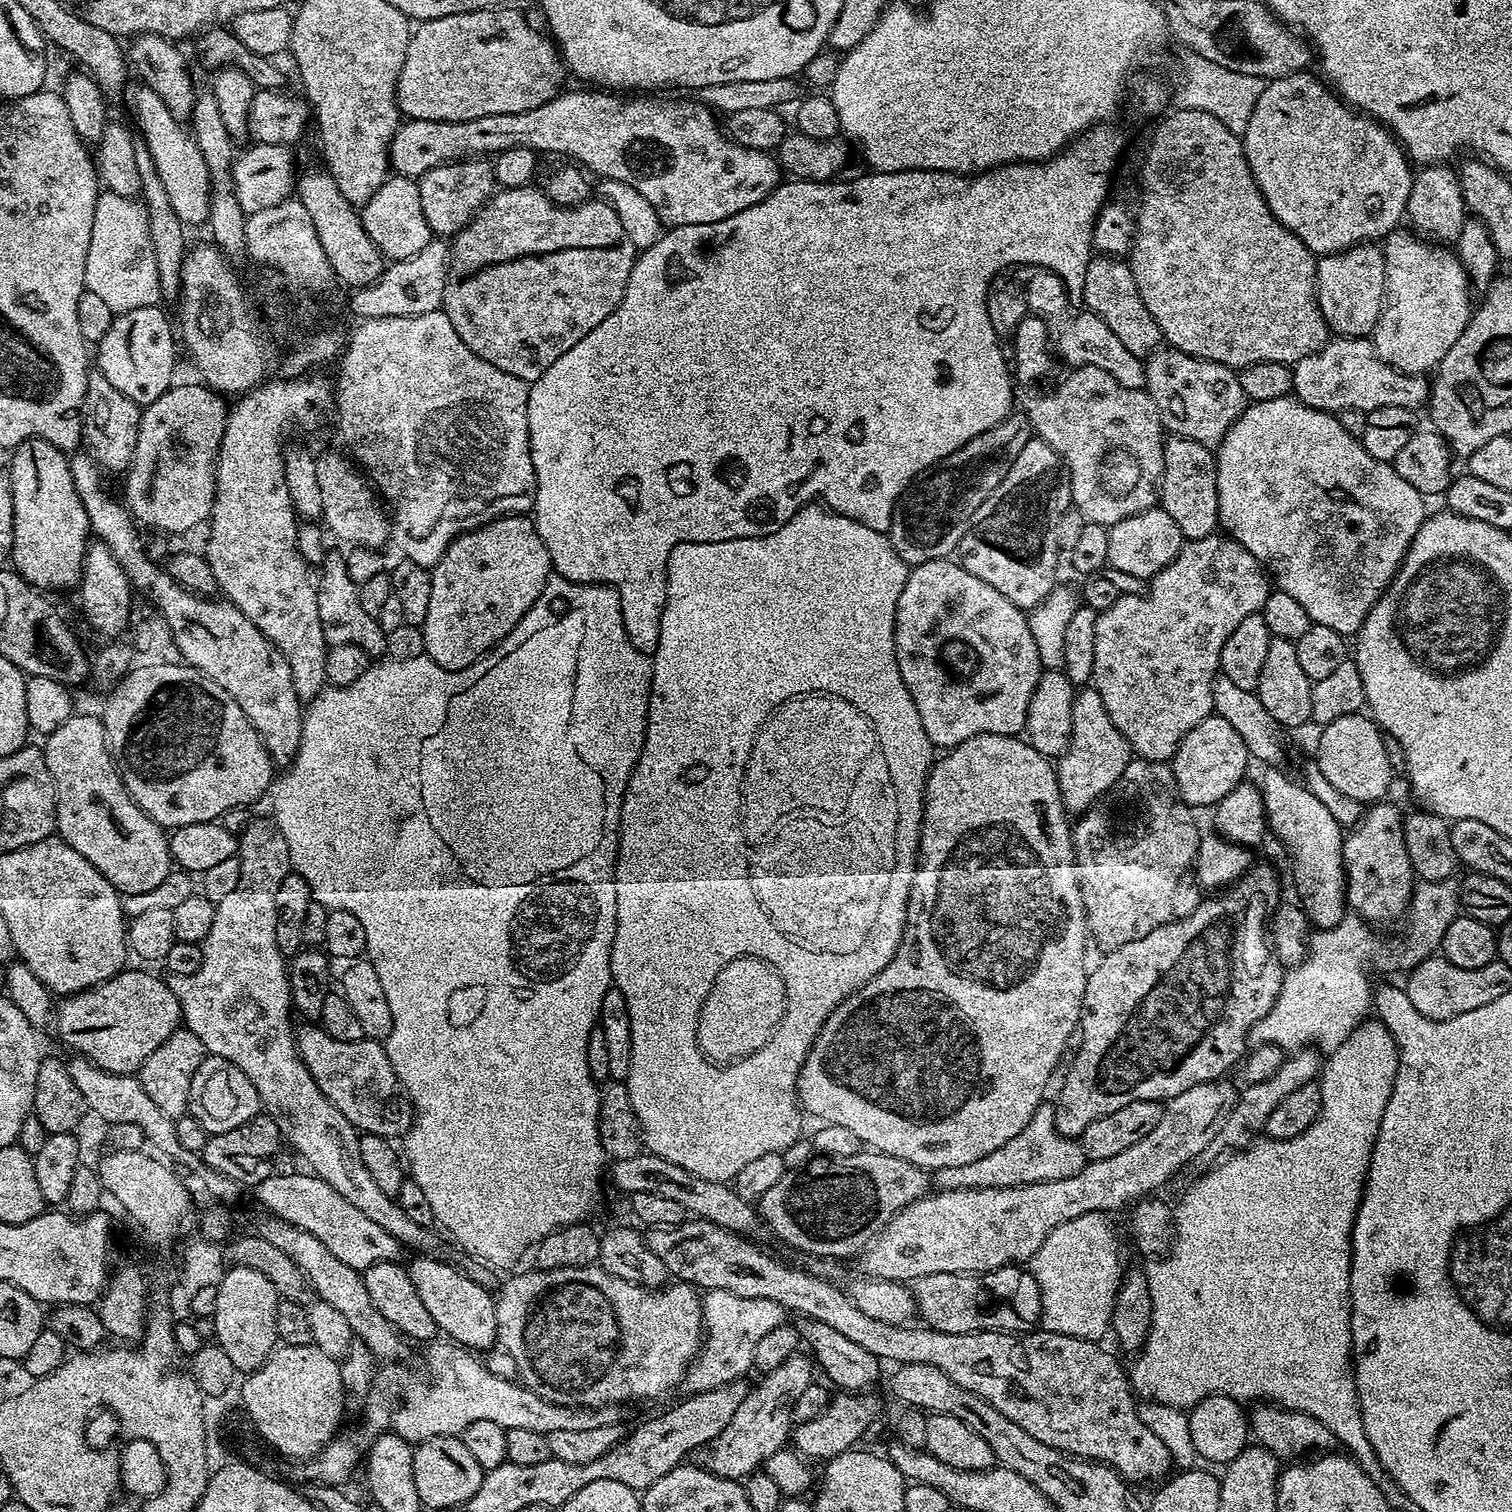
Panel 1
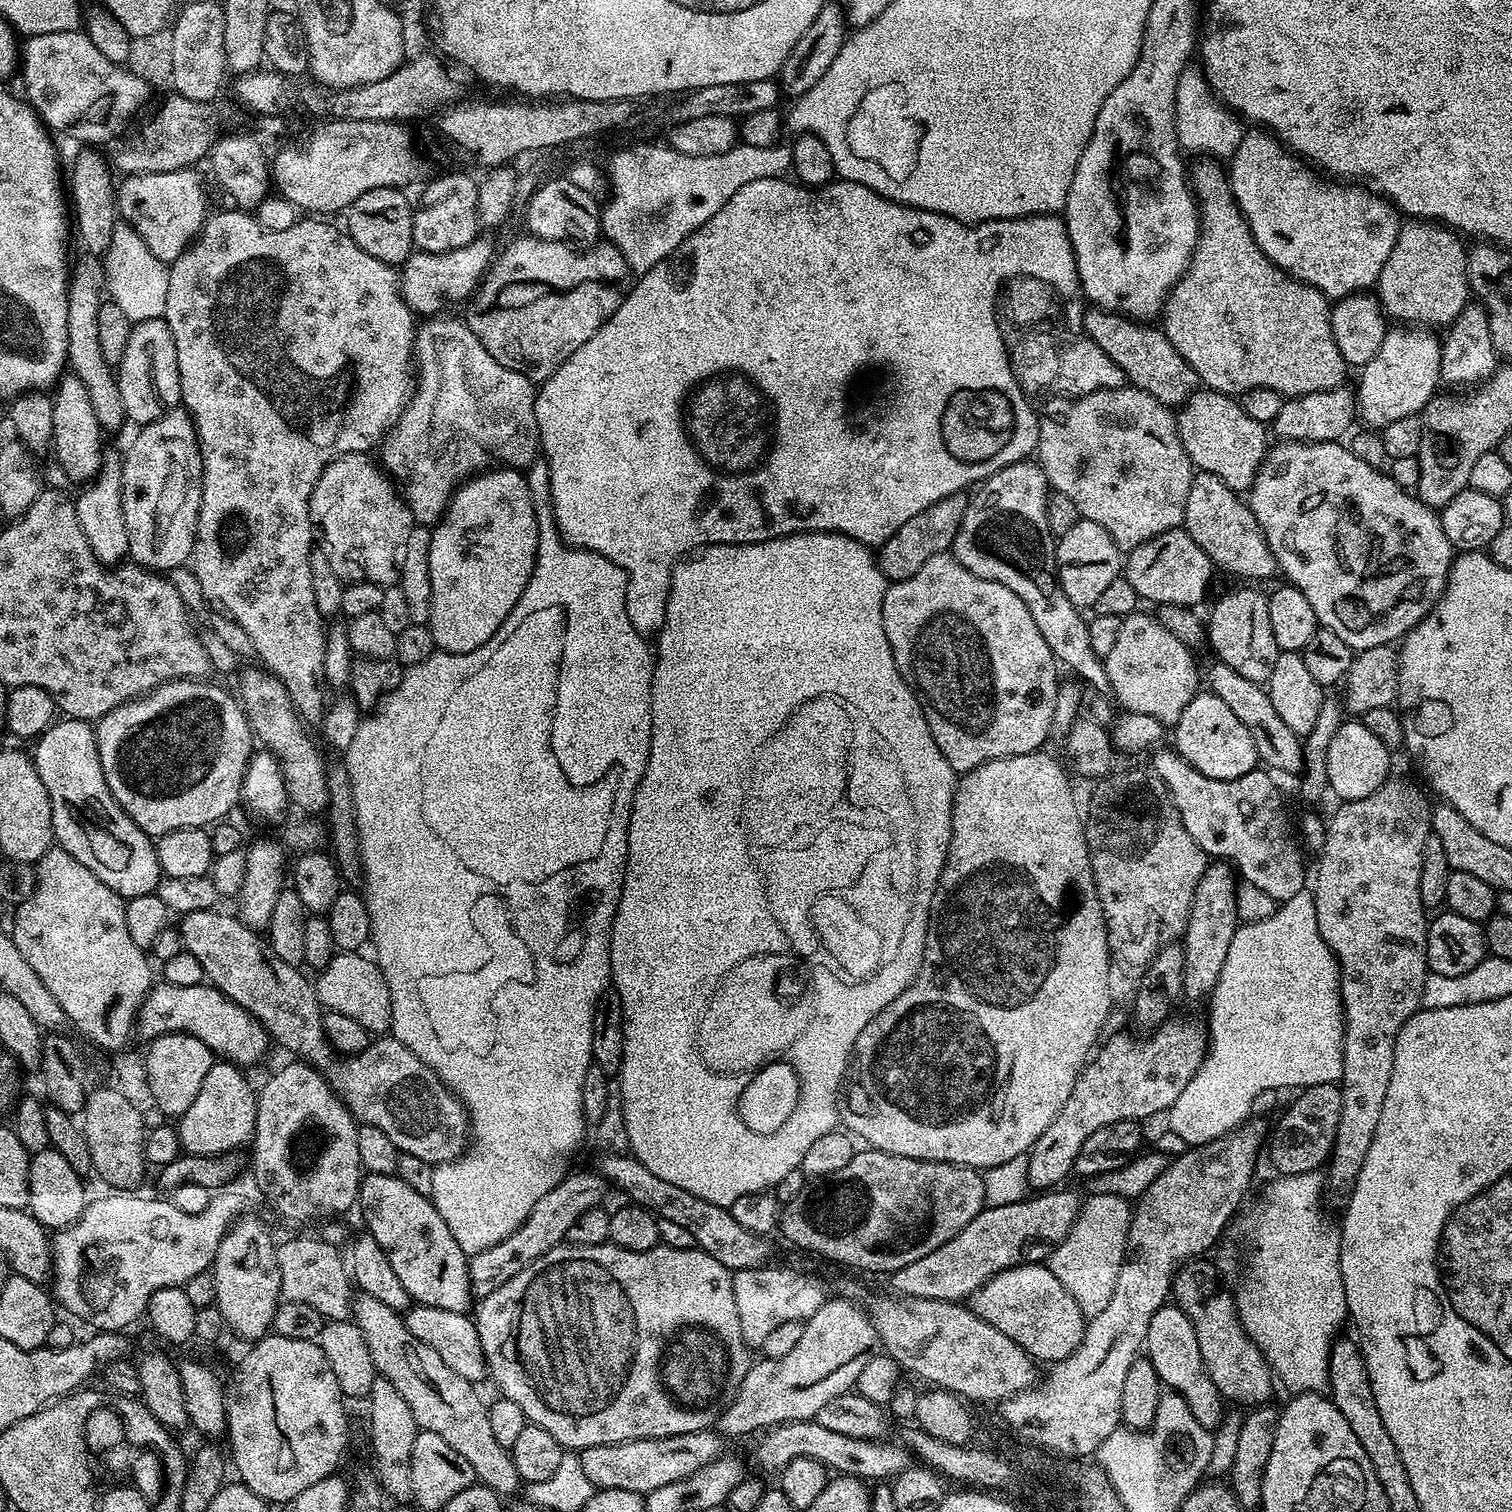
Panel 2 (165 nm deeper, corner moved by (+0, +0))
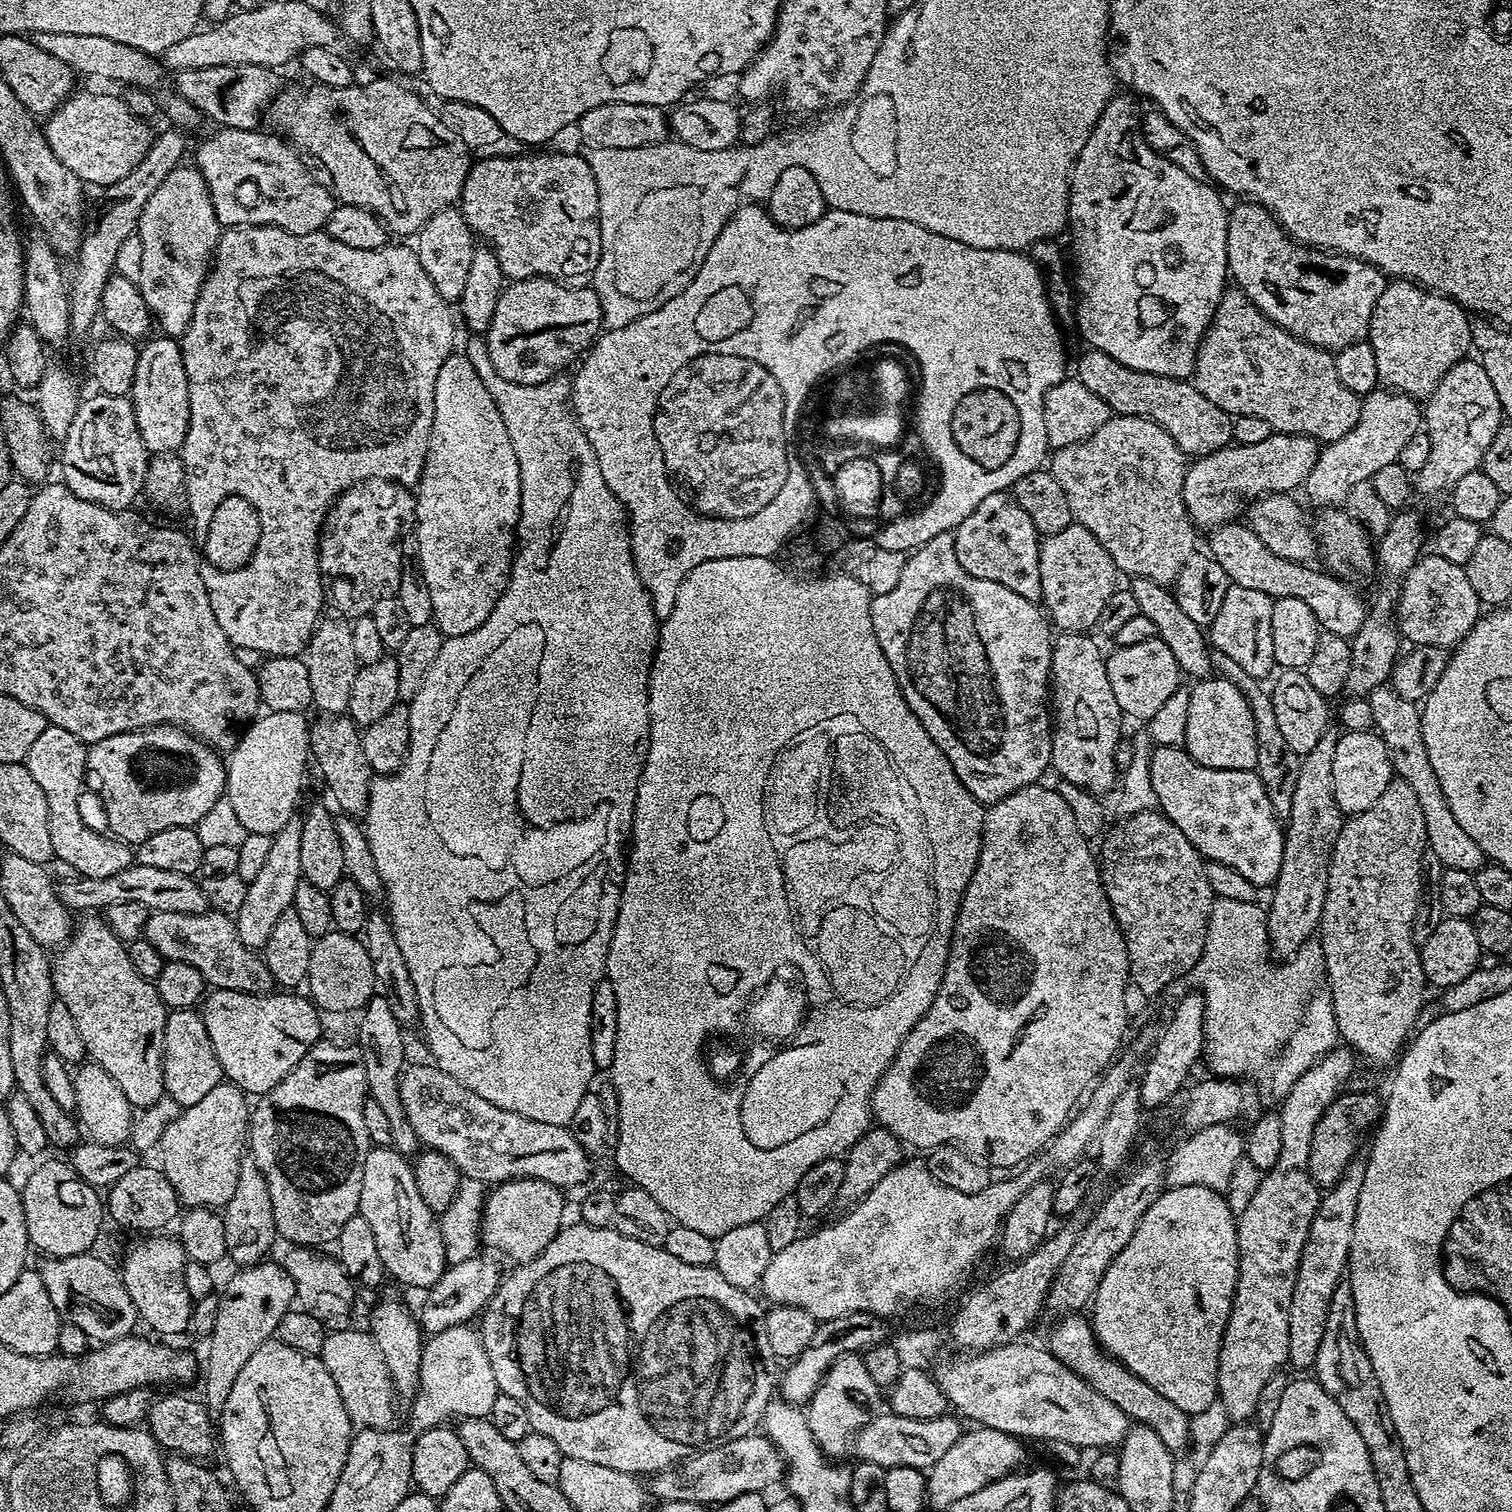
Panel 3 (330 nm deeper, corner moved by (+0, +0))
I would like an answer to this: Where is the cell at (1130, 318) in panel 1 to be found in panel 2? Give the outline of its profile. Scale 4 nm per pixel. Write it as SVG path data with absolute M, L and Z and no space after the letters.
M1089 307L1089 312L1082 316L1082 332L1087 339L1094 341L1098 347L1104 351L1107 356L1114 361L1117 366L1124 372L1124 379L1131 387L1141 388L1154 396L1167 406L1179 406L1197 391L1198 381L1196 372L1182 358L1182 354L1178 354L1178 350L1174 350L1174 346L1168 341L1167 336L1159 327L1143 328L1142 325L1136 324L1135 319L1129 318L1119 312L1109 312L1106 308Z

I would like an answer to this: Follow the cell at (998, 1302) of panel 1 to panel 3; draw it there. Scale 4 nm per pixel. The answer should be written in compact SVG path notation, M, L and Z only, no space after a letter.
M1068 1314L1060 1320L1048 1332L1048 1341L1046 1347L1049 1352L1054 1354L1073 1372L1075 1376L1081 1376L1102 1398L1110 1398L1114 1406L1121 1408L1129 1421L1137 1424L1145 1424L1158 1438L1162 1438L1162 1443L1168 1447L1173 1454L1180 1454L1185 1447L1189 1447L1189 1421L1188 1413L1178 1410L1170 1398L1162 1398L1154 1386L1142 1382L1136 1372L1131 1372L1125 1364L1108 1355L1101 1348L1100 1343L1096 1340L1096 1335L1092 1332L1091 1323L1083 1315Z

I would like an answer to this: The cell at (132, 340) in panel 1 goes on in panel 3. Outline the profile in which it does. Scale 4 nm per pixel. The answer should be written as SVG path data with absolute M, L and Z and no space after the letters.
M163 334L154 336L143 345L145 348L139 349L140 357L134 370L130 399L138 434L142 434L142 442L149 453L176 454L184 447L190 426L190 390L186 382L186 366L182 362L179 339Z

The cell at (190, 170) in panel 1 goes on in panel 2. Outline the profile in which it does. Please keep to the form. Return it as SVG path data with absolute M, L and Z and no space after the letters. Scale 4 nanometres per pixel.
M83 30L27 37L22 44L22 72L23 68L23 95L27 103L36 109L40 119L53 133L73 136L84 146L104 146L100 144L115 136L123 137L124 123L147 102L150 93L150 85L146 81L130 72L125 65L110 62L110 58L98 51L98 46L90 42L88 33Z

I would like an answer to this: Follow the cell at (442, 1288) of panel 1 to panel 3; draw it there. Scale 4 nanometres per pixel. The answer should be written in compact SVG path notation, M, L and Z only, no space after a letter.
M391 1146L386 1148L371 1147L366 1154L366 1166L362 1166L362 1194L360 1195L360 1211L358 1213L370 1225L374 1233L374 1243L378 1246L378 1255L382 1258L382 1266L389 1277L392 1276L400 1284L408 1288L427 1290L442 1278L449 1262L446 1258L446 1246L442 1238L442 1230L437 1213L418 1194L416 1173L409 1159L396 1152Z

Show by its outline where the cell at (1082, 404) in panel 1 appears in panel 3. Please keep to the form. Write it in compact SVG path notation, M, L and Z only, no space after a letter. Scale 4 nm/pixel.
M1113 415L1101 429L1096 430L1090 438L1080 444L1071 444L1065 448L1057 448L1051 453L1050 471L1052 477L1058 482L1058 486L1062 486L1063 492L1066 494L1066 502L1070 502L1070 510L1073 521L1082 526L1086 526L1091 533L1103 544L1103 548L1111 556L1116 569L1119 573L1126 573L1127 577L1146 577L1151 581L1168 586L1175 583L1177 574L1181 572L1182 566L1195 553L1196 548L1196 526L1189 517L1185 508L1185 500L1183 498L1183 486L1185 482L1185 474L1188 465L1188 457L1181 448L1174 442L1170 434L1162 430L1160 424L1154 423L1153 420L1144 419L1141 416Z

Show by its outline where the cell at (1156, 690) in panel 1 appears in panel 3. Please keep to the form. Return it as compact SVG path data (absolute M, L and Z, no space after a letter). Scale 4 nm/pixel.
M1158 638L1137 642L1135 646L1119 646L1115 651L1109 651L1104 662L1114 698L1118 698L1118 706L1125 717L1133 716L1140 722L1147 722L1166 703L1166 698L1181 687L1182 673L1178 662L1174 662L1170 646Z

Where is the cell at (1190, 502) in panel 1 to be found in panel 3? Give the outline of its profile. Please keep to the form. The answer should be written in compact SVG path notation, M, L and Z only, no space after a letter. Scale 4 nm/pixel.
M1229 522L1213 527L1207 548L1232 584L1246 586L1246 590L1262 590L1262 594L1273 598L1299 598L1310 606L1310 610L1314 610L1314 618L1318 618L1321 629L1330 634L1350 638L1362 630L1366 602L1354 589L1340 581L1343 579L1328 570L1319 572L1316 566L1278 558L1278 554L1274 554L1274 550L1270 550L1270 546L1266 546L1266 542L1262 542L1262 538L1258 538L1247 523L1238 523Z

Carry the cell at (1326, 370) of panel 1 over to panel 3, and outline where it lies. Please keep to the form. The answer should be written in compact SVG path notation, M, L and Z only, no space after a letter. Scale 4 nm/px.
M1273 432L1270 438L1253 444L1231 443L1227 448L1219 448L1205 456L1197 456L1187 465L1185 482L1183 486L1183 498L1189 517L1197 527L1213 528L1220 524L1233 521L1243 502L1256 499L1259 496L1276 492L1291 493L1299 489L1305 482L1310 472L1314 470L1314 462L1318 462L1321 445L1311 440L1309 436L1298 434L1286 434L1285 432Z

